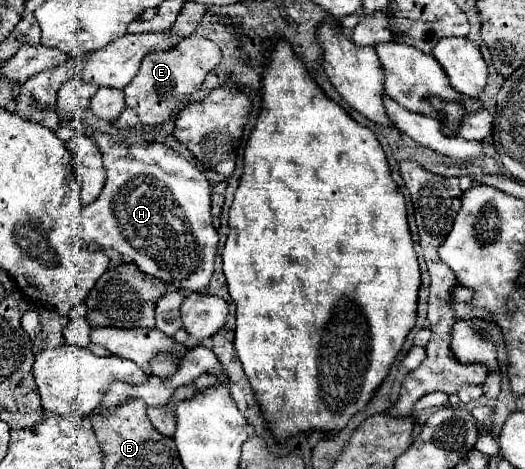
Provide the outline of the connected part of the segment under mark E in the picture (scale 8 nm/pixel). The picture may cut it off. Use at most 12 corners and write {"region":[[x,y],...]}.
{"region":[[189,36],[149,52],[123,88],[121,130],[159,126],[197,92],[221,50]]}

